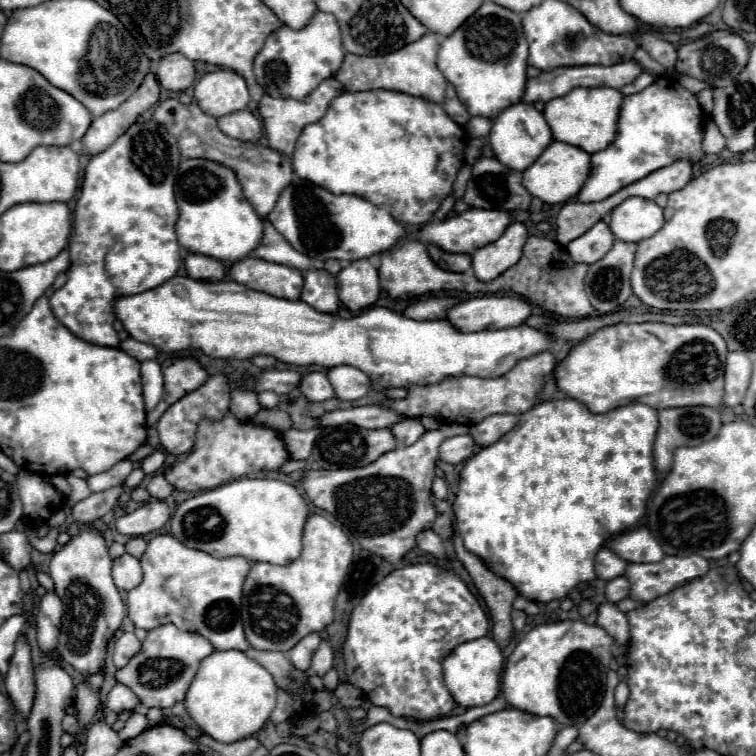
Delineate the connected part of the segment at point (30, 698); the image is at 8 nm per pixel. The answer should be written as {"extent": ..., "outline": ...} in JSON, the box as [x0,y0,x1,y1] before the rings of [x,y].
{"extent":[4,633,36,717],"outline":[[[20,633],[20,637],[16,639],[16,651],[10,659],[10,669],[4,675],[4,683],[14,707],[24,717],[28,717],[34,703],[36,683],[32,669],[32,649],[28,649],[28,641],[24,641],[24,633]]]}

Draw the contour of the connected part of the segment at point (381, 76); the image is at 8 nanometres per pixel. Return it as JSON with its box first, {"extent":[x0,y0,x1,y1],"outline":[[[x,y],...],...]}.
{"extent":[336,33,446,103],"outline":[[[426,33],[420,41],[406,45],[404,49],[398,49],[396,53],[378,55],[378,57],[360,57],[348,53],[342,67],[336,73],[336,79],[344,83],[346,91],[372,91],[372,89],[386,89],[386,91],[398,91],[408,93],[414,97],[422,97],[432,103],[444,101],[446,91],[446,79],[436,67],[436,55],[438,55],[438,35]]]}

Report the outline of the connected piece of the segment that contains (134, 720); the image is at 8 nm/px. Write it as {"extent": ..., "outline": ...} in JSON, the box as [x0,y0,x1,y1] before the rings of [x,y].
{"extent":[118,713,148,741],"outline":[[[132,713],[130,719],[126,721],[126,727],[124,727],[118,735],[120,735],[122,741],[128,741],[128,739],[138,737],[144,729],[148,729],[148,721],[146,721],[146,717],[140,715],[140,713]]]}

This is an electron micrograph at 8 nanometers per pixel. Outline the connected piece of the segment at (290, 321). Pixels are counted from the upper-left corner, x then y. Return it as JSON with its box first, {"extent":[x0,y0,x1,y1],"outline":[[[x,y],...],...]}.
{"extent":[114,277,554,391],"outline":[[[172,277],[170,281],[162,283],[160,287],[156,289],[150,289],[150,291],[144,291],[144,293],[138,293],[138,295],[128,295],[128,297],[122,297],[116,301],[116,307],[114,307],[114,313],[116,317],[124,323],[126,331],[142,341],[142,343],[150,343],[154,347],[158,347],[160,351],[164,353],[174,353],[174,351],[182,351],[182,349],[200,349],[204,351],[206,355],[212,355],[212,357],[222,357],[222,359],[250,359],[254,355],[272,355],[276,357],[278,361],[282,363],[290,363],[290,365],[322,365],[322,367],[336,367],[336,365],[352,365],[352,367],[358,367],[360,371],[368,373],[370,381],[372,381],[372,389],[374,391],[386,391],[386,389],[392,389],[392,387],[412,387],[412,385],[432,385],[432,383],[440,383],[442,379],[446,377],[452,377],[452,375],[474,375],[474,377],[502,377],[504,373],[508,373],[508,369],[512,369],[512,365],[516,365],[516,361],[522,361],[524,357],[532,357],[532,353],[542,353],[542,351],[548,351],[550,345],[554,343],[554,337],[548,337],[548,333],[540,331],[540,329],[534,329],[530,325],[520,325],[520,327],[512,327],[512,329],[486,329],[486,331],[476,331],[476,333],[464,333],[460,329],[456,329],[450,321],[442,319],[442,321],[414,321],[414,319],[408,319],[404,315],[398,315],[386,307],[368,307],[364,309],[360,315],[354,315],[350,319],[342,319],[338,315],[330,315],[330,313],[320,313],[316,309],[312,309],[310,305],[304,305],[304,301],[290,301],[290,299],[280,299],[280,297],[272,297],[268,293],[262,293],[262,291],[254,291],[254,289],[248,289],[240,283],[234,283],[230,279],[224,279],[224,281],[194,281],[190,277]]]}

